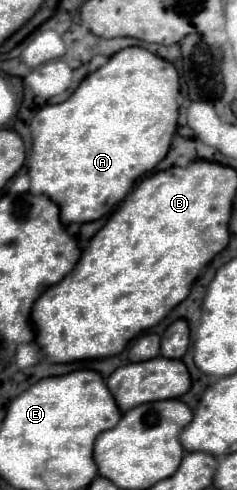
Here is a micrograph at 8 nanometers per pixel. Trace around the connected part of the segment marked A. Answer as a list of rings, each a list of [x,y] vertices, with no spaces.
[[[127,47],[115,53],[103,67],[89,73],[67,101],[47,105],[33,117],[33,149],[27,159],[27,171],[31,177],[29,191],[33,195],[43,193],[55,201],[61,209],[63,225],[87,223],[111,213],[111,209],[131,191],[133,183],[167,157],[171,139],[177,131],[177,95],[179,75],[169,61],[143,47]]]

